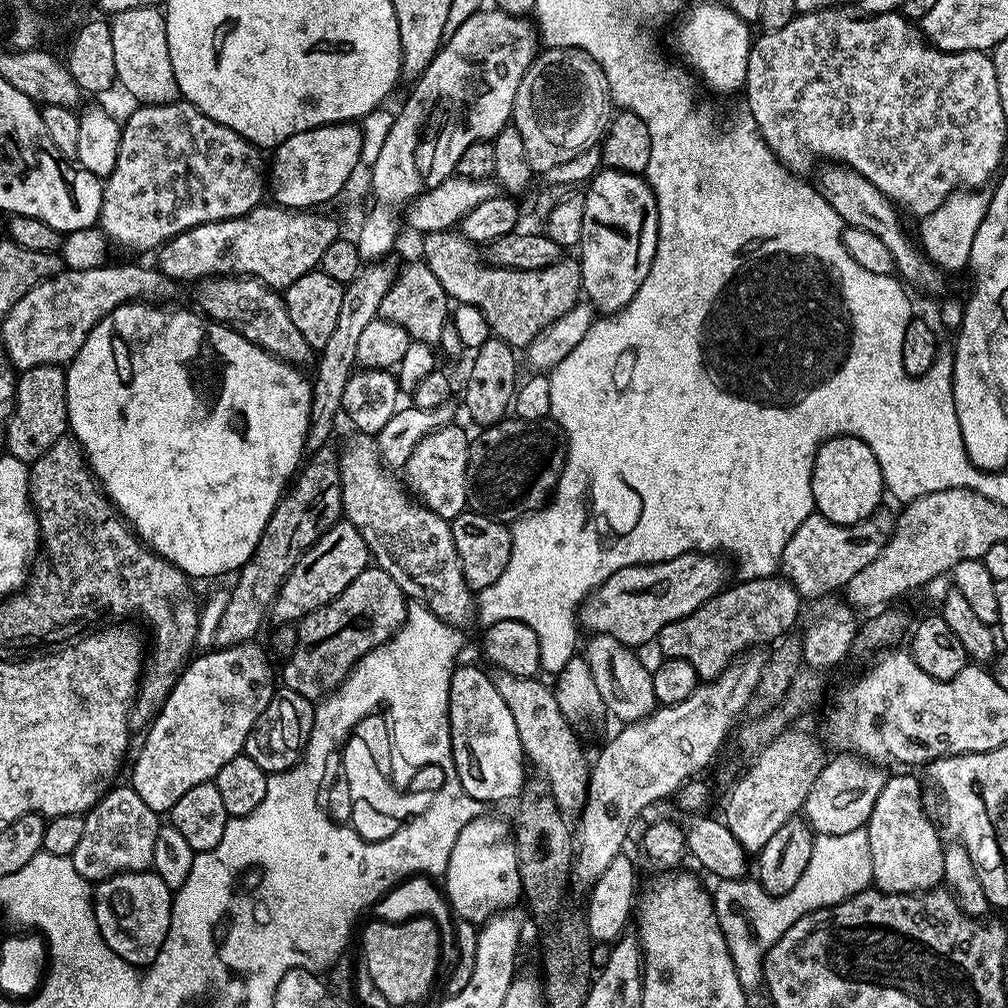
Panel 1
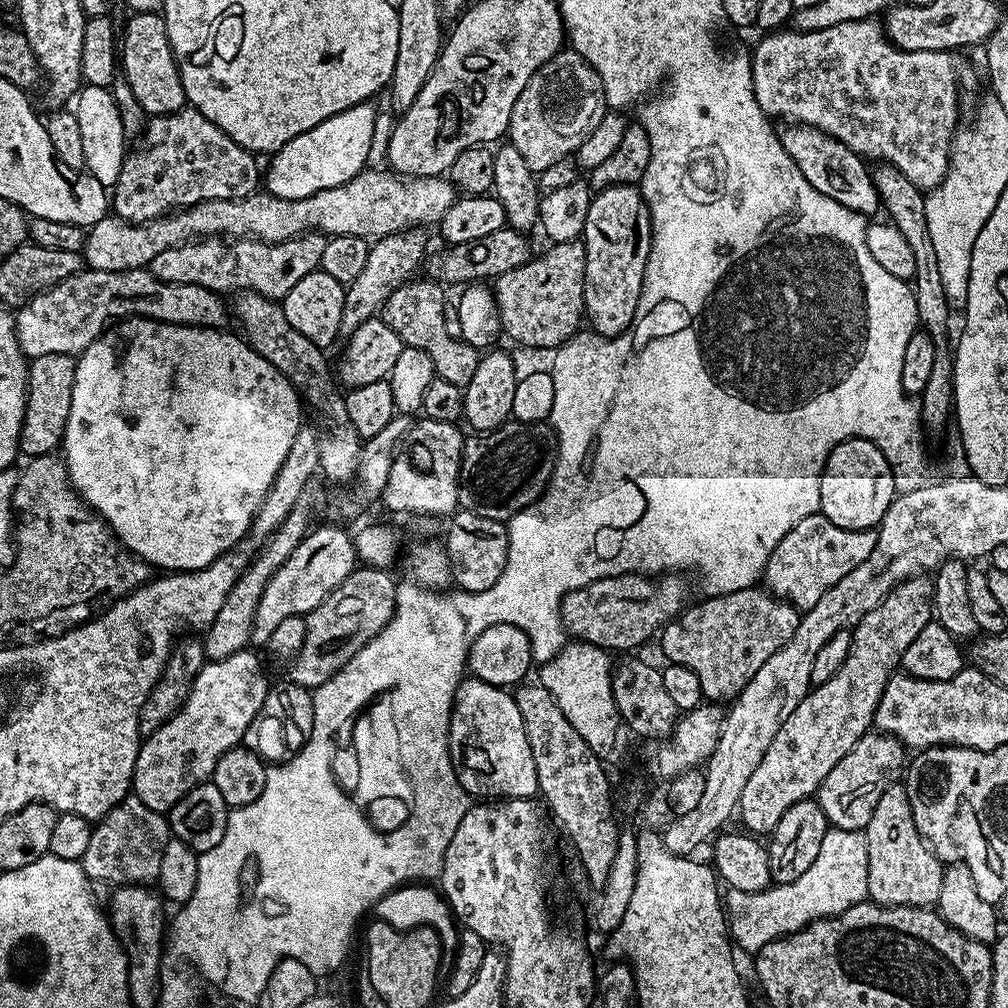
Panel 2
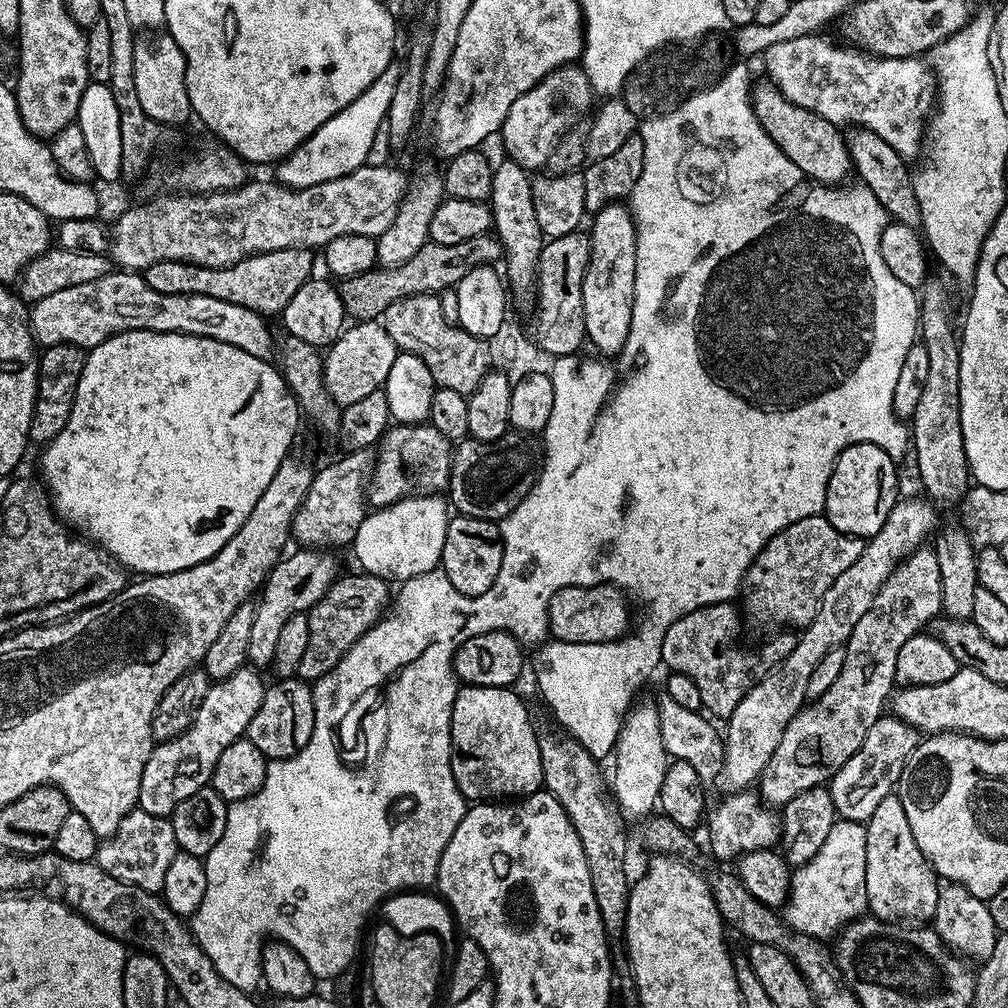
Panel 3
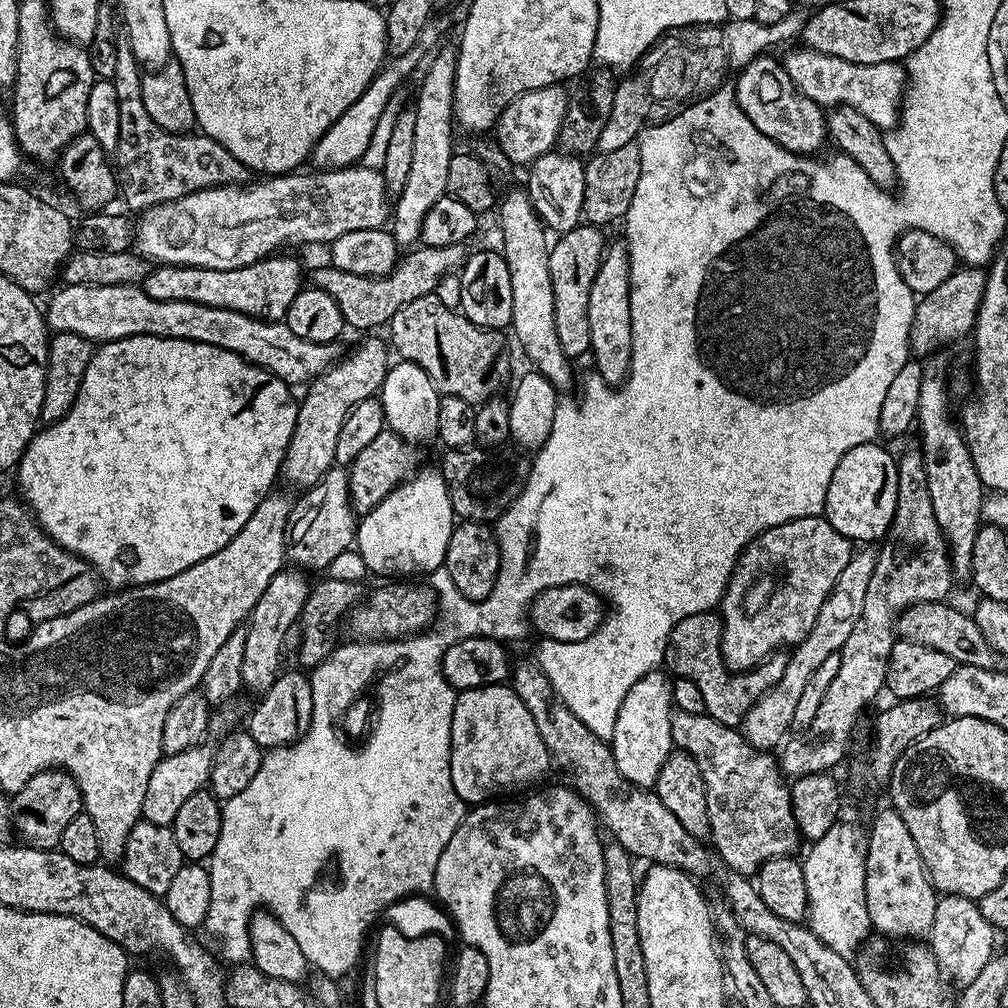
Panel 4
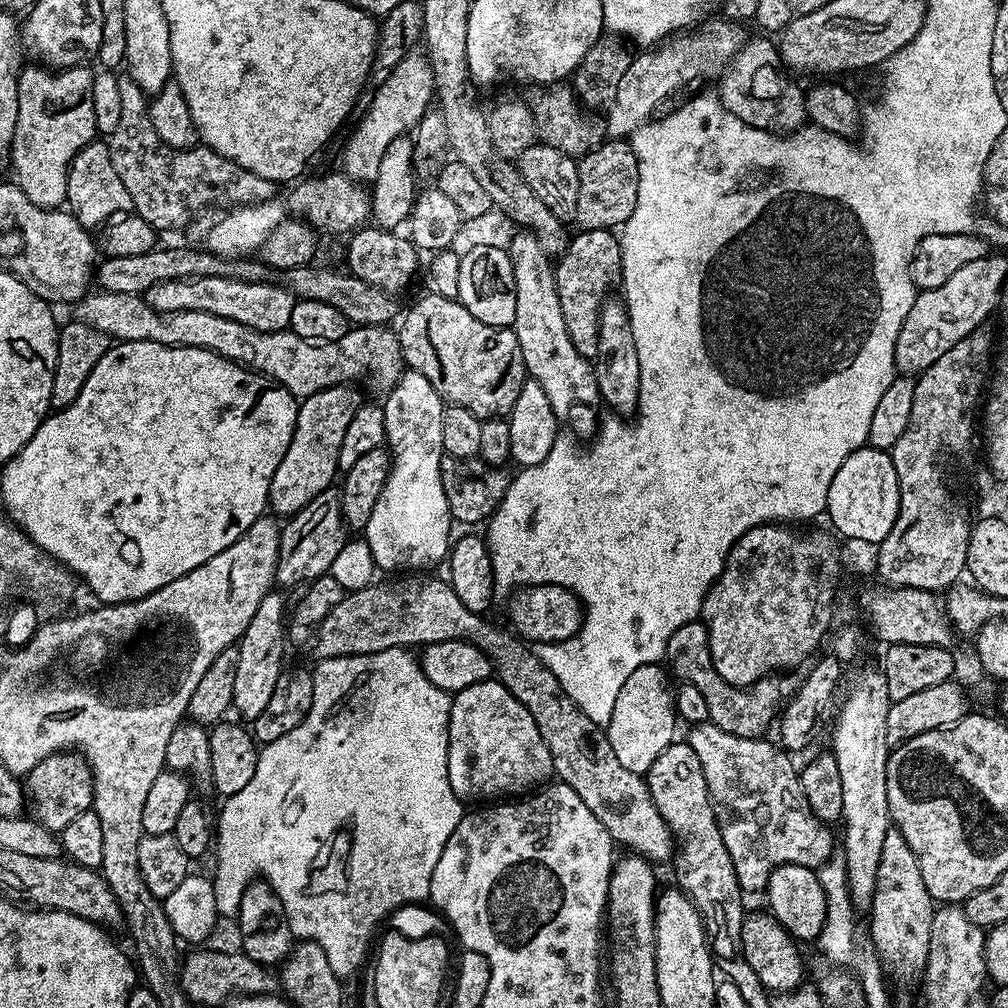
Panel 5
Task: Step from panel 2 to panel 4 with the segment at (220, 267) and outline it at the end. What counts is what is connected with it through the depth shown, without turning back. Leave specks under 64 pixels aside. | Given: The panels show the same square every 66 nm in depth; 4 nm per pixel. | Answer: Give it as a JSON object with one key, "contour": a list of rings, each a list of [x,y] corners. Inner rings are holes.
{"contour":[[[269,255],[256,264],[232,270],[161,264],[149,271],[142,287],[146,294],[150,294],[150,298],[198,302],[202,306],[218,306],[222,310],[234,310],[259,320],[280,322],[287,317],[290,302],[294,302],[302,287],[299,262],[292,256],[282,255]]]}

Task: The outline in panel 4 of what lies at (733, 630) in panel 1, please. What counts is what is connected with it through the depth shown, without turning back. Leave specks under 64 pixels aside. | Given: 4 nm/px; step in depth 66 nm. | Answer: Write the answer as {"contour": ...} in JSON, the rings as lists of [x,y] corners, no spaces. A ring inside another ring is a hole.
{"contour":[[[715,611],[690,614],[690,618],[682,618],[682,622],[678,622],[678,626],[674,626],[668,635],[663,667],[673,677],[689,680],[698,686],[707,715],[728,728],[736,728],[743,725],[745,714],[775,686],[778,678],[782,678],[789,653],[777,650],[747,672],[733,672],[726,666],[720,653],[723,625],[724,621]]]}

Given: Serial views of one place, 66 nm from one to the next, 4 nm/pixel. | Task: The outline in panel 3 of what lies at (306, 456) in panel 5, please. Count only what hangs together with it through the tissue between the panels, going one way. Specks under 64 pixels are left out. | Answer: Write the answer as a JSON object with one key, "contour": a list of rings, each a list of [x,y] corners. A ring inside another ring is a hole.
{"contour":[[[379,319],[361,320],[345,327],[324,356],[324,381],[326,390],[330,390],[330,398],[334,398],[336,404],[343,406],[359,402],[366,398],[366,394],[381,391],[397,353],[394,338],[386,334]]]}

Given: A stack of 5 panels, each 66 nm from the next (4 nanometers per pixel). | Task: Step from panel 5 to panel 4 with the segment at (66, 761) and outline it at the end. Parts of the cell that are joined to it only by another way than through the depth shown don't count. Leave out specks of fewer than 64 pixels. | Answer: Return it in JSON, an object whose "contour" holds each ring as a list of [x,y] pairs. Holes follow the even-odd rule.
{"contour":[[[47,768],[34,774],[34,778],[30,778],[30,782],[26,782],[26,786],[22,786],[22,790],[14,793],[9,800],[12,801],[8,804],[6,815],[15,835],[17,832],[25,845],[49,850],[59,845],[62,830],[66,830],[68,823],[84,806],[78,782],[63,768]]]}

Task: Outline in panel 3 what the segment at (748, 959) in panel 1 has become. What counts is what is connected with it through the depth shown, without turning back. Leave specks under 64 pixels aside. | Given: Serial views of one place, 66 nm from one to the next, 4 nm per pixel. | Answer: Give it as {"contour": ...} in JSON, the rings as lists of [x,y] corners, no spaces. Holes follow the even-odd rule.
{"contour":[[[837,819],[822,850],[791,873],[788,899],[782,919],[793,932],[829,938],[843,930],[851,920],[868,912],[866,898],[866,827],[853,820]]]}

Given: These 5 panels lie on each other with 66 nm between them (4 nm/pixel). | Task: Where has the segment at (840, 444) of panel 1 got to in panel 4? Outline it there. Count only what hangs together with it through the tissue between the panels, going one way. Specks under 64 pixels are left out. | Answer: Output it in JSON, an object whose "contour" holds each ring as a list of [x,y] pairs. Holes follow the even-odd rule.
{"contour":[[[879,443],[863,444],[854,446],[838,462],[834,470],[834,478],[830,478],[830,486],[826,490],[826,502],[824,503],[823,515],[848,540],[883,541],[889,535],[892,519],[896,516],[896,503],[898,502],[898,460],[891,456],[884,448],[879,448]]]}

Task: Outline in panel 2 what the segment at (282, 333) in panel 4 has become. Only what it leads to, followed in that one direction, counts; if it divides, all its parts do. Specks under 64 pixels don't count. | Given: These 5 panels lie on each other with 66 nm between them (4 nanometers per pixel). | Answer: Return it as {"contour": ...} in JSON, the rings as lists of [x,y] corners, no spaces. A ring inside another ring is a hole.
{"contour":[[[143,268],[120,273],[85,270],[58,282],[48,292],[19,305],[15,313],[16,337],[25,356],[85,352],[113,322],[144,316],[159,324],[185,324],[191,328],[223,329],[230,312],[217,293],[202,286],[163,284]]]}

